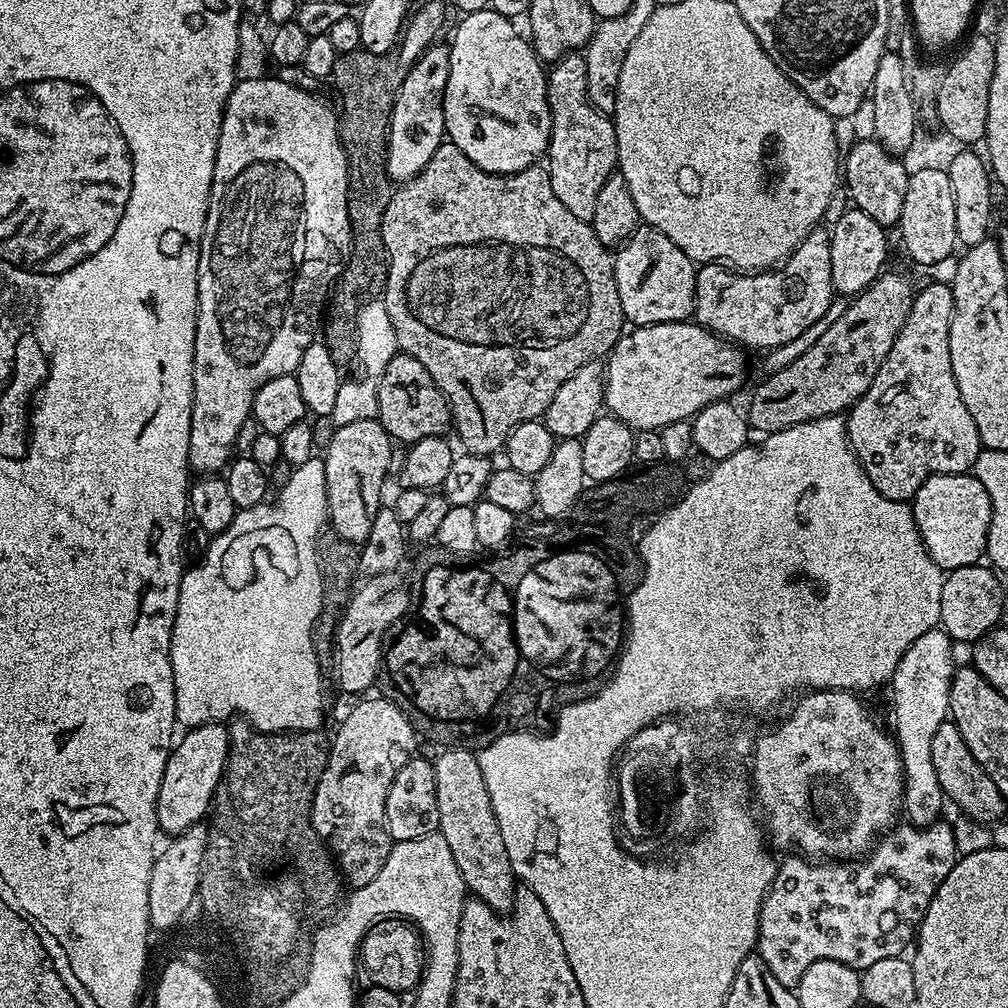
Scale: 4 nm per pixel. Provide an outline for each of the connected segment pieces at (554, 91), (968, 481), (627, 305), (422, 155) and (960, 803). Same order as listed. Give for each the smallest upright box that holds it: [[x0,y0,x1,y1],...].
[[546,52,617,222],[910,474,992,570],[614,226,697,326],[384,42,450,182],[931,719,1006,824]]

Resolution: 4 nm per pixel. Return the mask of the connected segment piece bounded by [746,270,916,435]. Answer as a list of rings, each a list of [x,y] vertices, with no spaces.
[[[886,270],[875,282],[859,293],[847,308],[798,360],[765,377],[746,408],[749,427],[760,434],[781,432],[791,425],[804,424],[820,417],[841,415],[851,409],[869,389],[894,338],[909,316],[915,296],[909,280],[902,274]]]

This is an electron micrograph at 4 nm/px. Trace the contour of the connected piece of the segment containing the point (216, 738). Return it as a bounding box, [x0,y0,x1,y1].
[156,722,230,837]

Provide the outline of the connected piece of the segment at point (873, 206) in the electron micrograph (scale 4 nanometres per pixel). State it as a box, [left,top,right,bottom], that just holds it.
[842,138,910,230]

